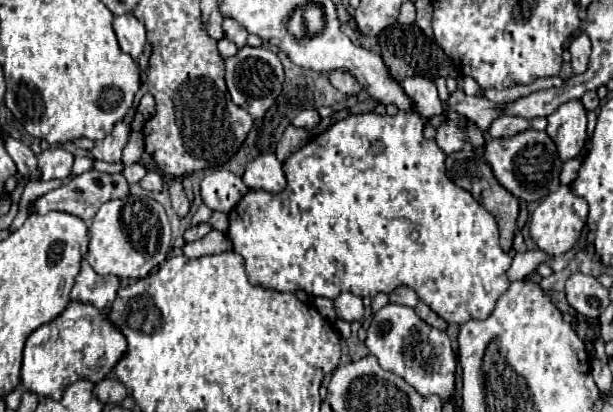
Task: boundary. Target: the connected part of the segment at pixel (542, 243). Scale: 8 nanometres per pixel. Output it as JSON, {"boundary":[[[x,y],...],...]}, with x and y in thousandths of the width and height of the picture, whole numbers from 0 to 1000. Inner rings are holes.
{"boundary":[[[912,451],[912,461],[896,471],[866,519],[863,568],[866,568],[869,587],[889,617],[909,626],[909,621],[918,621],[922,612],[928,612],[938,597],[938,587],[941,587],[941,578],[945,578],[945,568],[954,549],[954,534],[958,534],[958,490],[951,490],[951,481],[935,476],[928,451]]]}

